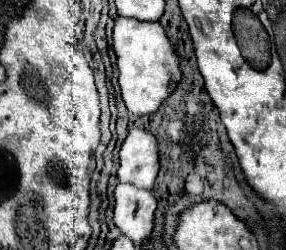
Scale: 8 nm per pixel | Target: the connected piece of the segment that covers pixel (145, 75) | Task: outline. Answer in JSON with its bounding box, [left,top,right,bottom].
[114,16,180,116]

